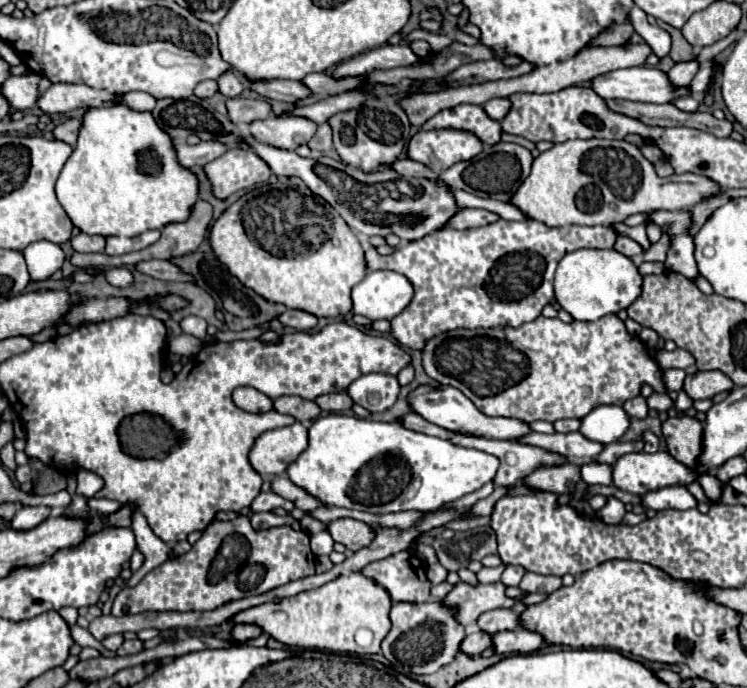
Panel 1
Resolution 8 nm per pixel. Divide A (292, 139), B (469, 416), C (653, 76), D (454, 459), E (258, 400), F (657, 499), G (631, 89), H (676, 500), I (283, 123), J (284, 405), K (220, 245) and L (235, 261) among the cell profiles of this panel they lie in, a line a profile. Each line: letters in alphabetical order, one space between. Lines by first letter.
A I
B
C G
D
E
F H
J
K L

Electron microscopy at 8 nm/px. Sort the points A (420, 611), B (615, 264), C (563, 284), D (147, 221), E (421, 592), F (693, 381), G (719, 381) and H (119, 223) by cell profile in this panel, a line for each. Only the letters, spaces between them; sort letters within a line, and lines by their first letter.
A
B C
D H
E
F G

